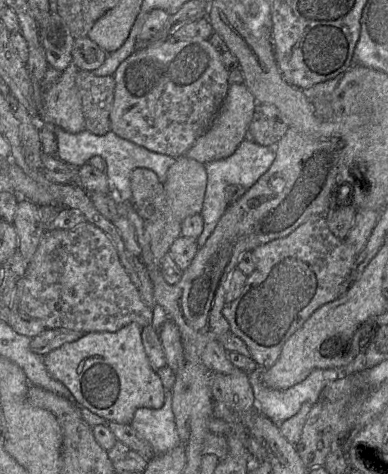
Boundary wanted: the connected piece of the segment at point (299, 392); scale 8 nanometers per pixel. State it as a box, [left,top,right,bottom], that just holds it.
[249,368,344,424]

